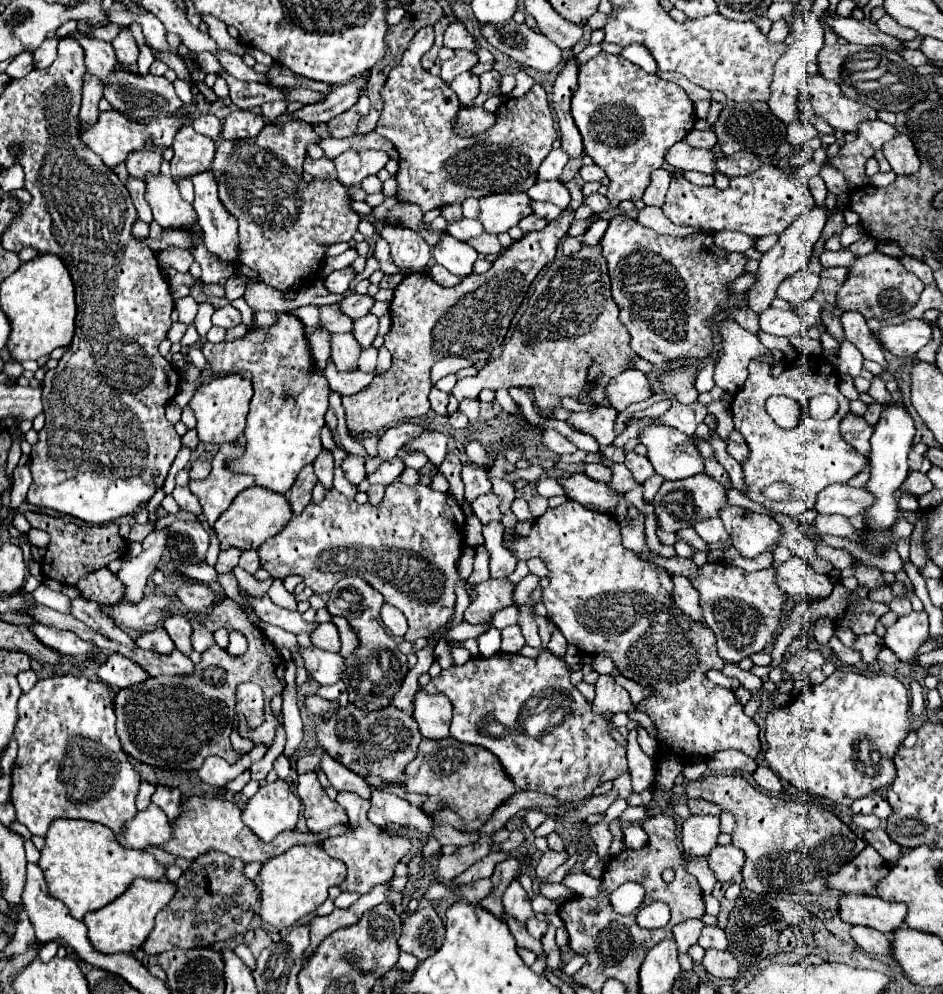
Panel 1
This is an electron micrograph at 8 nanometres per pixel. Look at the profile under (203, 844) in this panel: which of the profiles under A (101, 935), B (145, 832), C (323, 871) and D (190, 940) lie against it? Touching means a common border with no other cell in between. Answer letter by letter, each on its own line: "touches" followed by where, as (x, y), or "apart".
A: apart
B: touches (170, 836)
C: touches (291, 847)
D: touches (222, 853)

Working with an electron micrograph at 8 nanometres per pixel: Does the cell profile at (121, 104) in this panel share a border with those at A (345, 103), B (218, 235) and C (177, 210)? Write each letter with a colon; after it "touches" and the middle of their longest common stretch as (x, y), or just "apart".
A: apart
B: apart
C: apart

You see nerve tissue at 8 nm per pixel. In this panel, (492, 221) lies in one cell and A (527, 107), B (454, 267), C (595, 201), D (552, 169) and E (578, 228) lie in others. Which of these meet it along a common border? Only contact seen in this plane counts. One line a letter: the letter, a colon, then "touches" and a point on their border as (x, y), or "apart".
A: touches (503, 192)
B: apart
C: apart
D: apart
E: apart

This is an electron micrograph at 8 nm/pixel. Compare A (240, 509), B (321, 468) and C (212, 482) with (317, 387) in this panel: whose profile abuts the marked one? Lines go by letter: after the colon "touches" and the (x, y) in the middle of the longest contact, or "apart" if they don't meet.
A: touches (269, 490)
B: touches (317, 455)
C: touches (238, 473)

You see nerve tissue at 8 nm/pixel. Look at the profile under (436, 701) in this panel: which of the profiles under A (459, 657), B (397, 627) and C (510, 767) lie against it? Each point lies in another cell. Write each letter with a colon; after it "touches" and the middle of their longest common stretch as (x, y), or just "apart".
A: apart
B: apart
C: touches (450, 703)

